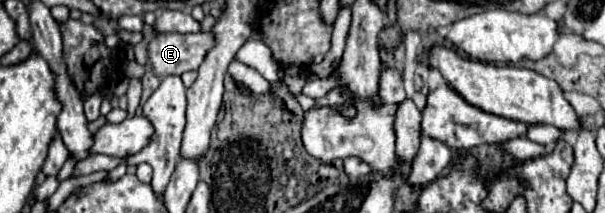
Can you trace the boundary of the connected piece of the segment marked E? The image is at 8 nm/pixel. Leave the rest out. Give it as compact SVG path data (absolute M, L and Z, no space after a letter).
M156 33L152 41L148 43L148 63L158 79L164 79L168 75L182 75L190 69L198 69L204 61L206 51L214 45L212 33Z

